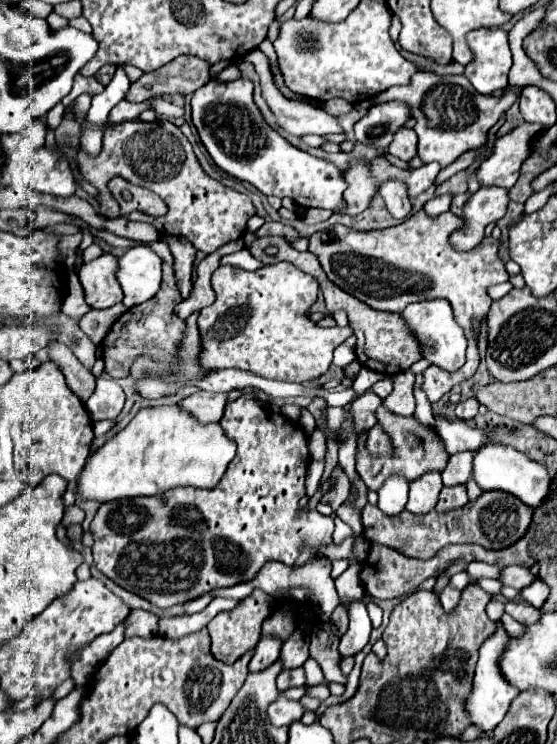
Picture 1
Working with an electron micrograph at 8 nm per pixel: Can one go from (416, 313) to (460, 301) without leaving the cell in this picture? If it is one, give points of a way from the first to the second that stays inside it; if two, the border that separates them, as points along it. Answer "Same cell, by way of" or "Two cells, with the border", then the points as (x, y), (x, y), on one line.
Two cells, with the border (402, 313), (404, 308), (411, 303), (420, 303), (423, 300), (431, 299), (447, 300), (452, 307), (456, 322), (465, 330), (468, 339), (467, 356)

